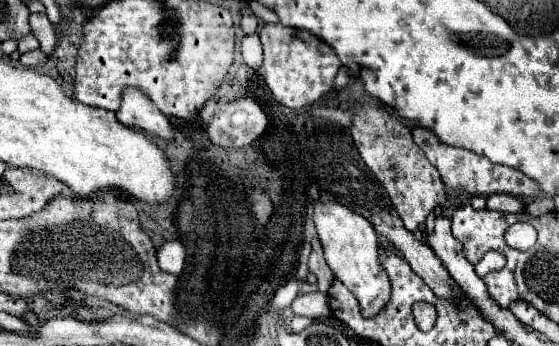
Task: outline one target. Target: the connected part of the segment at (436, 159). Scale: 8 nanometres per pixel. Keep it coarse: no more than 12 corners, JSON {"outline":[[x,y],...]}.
{"outline":[[415,128],[419,148],[445,188],[473,196],[535,198],[523,172],[447,146]]}

